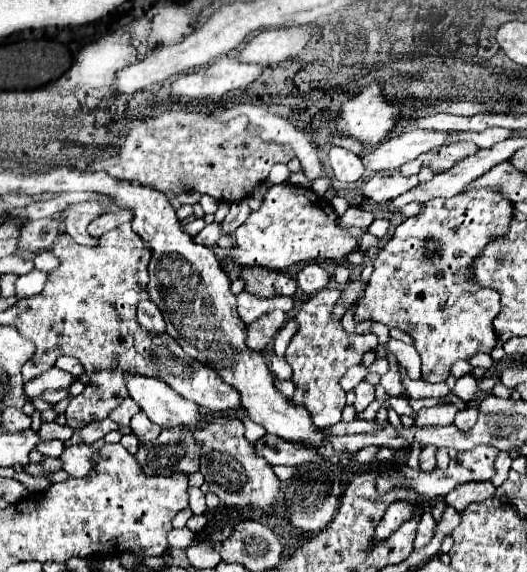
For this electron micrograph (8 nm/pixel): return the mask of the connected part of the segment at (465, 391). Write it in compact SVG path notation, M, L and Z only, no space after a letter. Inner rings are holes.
M468 373L468 375L464 375L456 381L456 387L452 389L452 393L458 395L460 399L464 399L464 401L472 401L474 395L476 395L476 387L478 387L476 377L472 373Z

